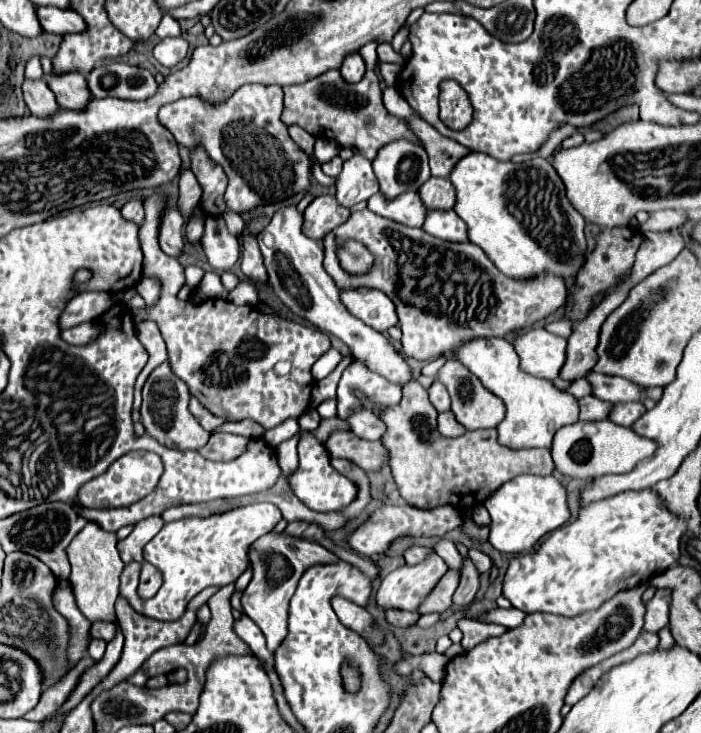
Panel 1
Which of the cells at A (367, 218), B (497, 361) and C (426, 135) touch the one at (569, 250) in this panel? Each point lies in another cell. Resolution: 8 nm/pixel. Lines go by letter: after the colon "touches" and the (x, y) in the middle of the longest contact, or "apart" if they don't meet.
A: touches (503, 273)
B: apart
C: touches (457, 162)

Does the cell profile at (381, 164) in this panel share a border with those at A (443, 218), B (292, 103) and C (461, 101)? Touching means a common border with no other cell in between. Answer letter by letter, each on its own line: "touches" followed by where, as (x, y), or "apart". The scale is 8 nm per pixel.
A: apart
B: touches (392, 141)
C: apart

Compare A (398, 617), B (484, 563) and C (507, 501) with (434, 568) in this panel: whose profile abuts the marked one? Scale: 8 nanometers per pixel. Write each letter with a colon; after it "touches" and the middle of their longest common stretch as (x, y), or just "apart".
A: touches (401, 609)
B: apart
C: apart

